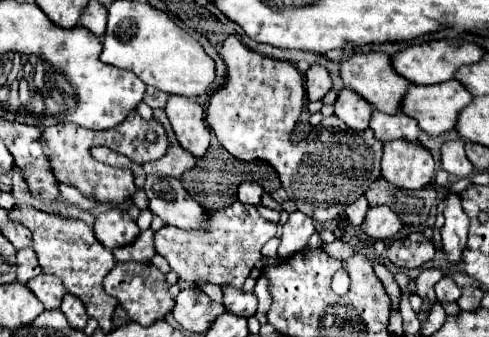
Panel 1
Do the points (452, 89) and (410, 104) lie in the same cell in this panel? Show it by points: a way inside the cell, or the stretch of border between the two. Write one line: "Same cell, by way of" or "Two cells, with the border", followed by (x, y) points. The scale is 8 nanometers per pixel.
Same cell, by way of (432, 104)

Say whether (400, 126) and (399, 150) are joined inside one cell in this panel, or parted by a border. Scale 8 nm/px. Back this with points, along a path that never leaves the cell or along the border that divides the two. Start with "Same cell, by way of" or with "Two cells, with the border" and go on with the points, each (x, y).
Two cells, with the border (383, 144), (390, 141), (403, 139), (404, 141), (409, 141), (410, 143), (415, 143), (416, 145), (423, 146)

